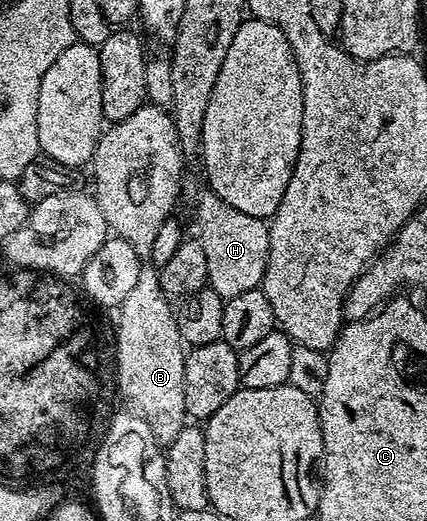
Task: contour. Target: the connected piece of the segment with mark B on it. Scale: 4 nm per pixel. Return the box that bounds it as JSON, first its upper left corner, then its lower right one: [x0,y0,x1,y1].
[115,269,187,444]

